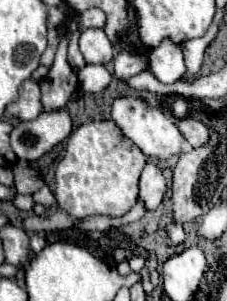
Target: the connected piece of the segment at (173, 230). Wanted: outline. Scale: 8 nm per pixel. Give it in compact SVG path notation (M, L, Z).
M174 221L168 225L168 237L170 237L172 245L176 245L176 247L186 243L186 233L184 233L184 229L178 227L178 225L174 225Z

